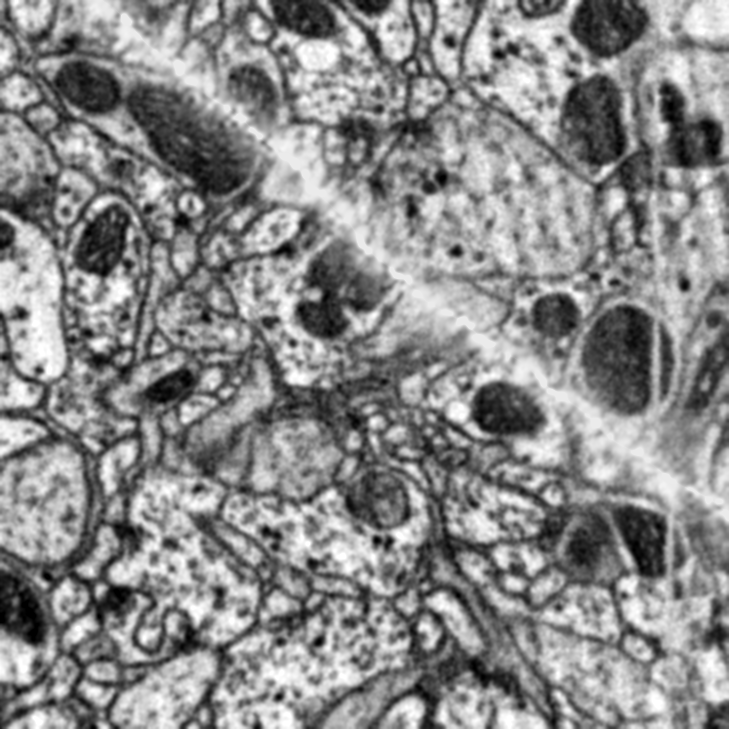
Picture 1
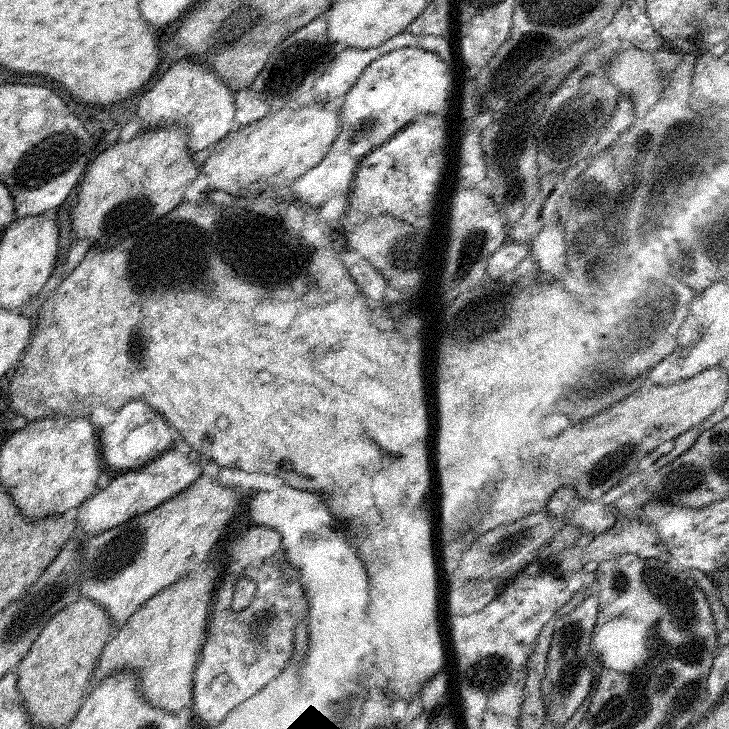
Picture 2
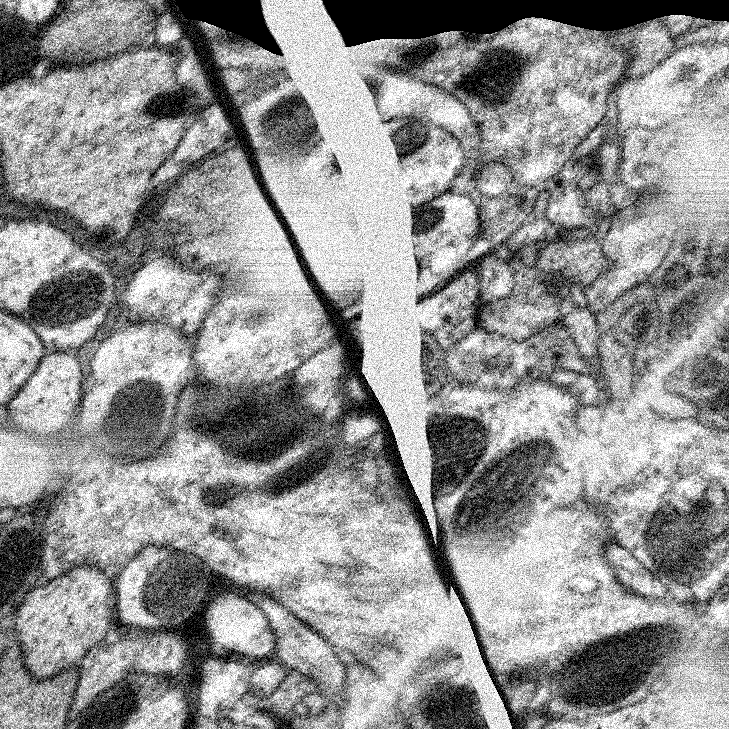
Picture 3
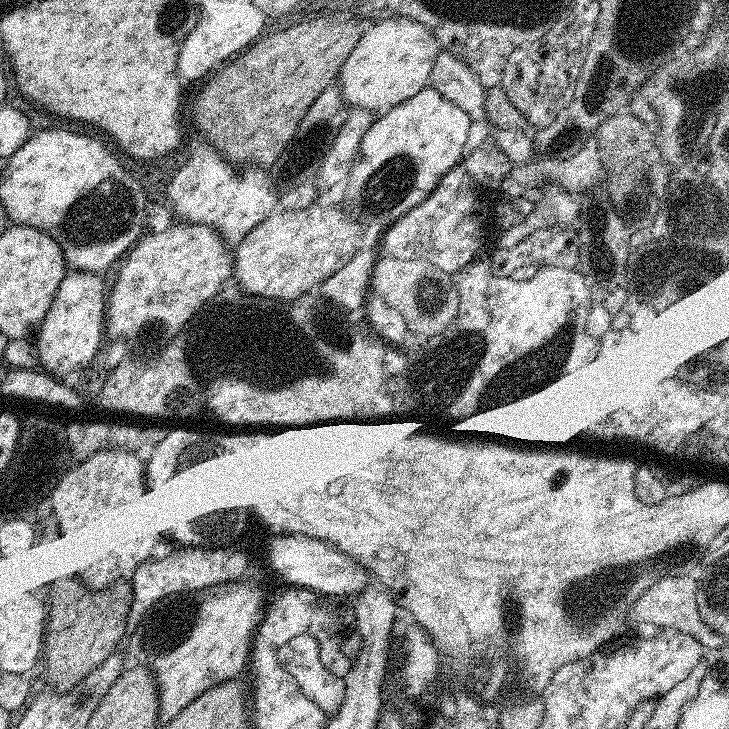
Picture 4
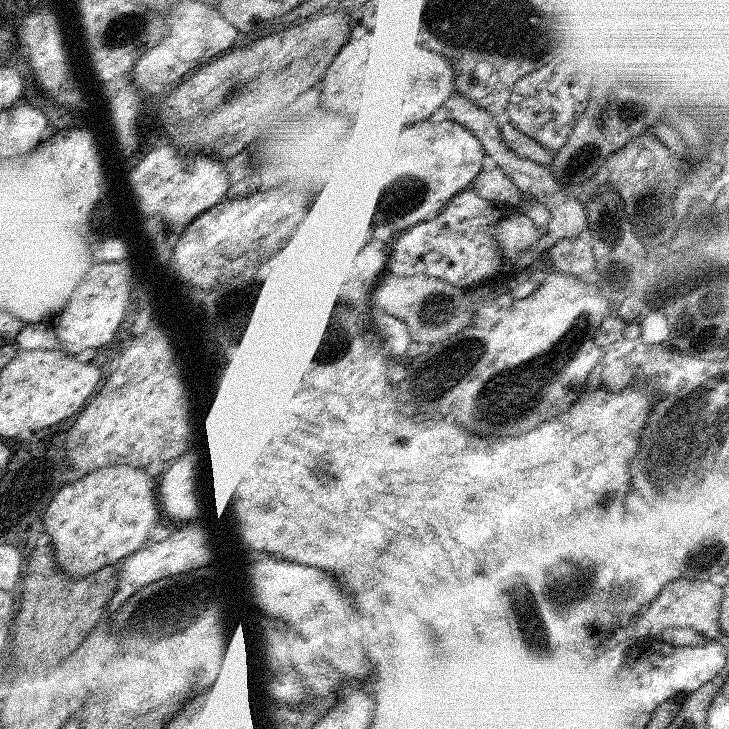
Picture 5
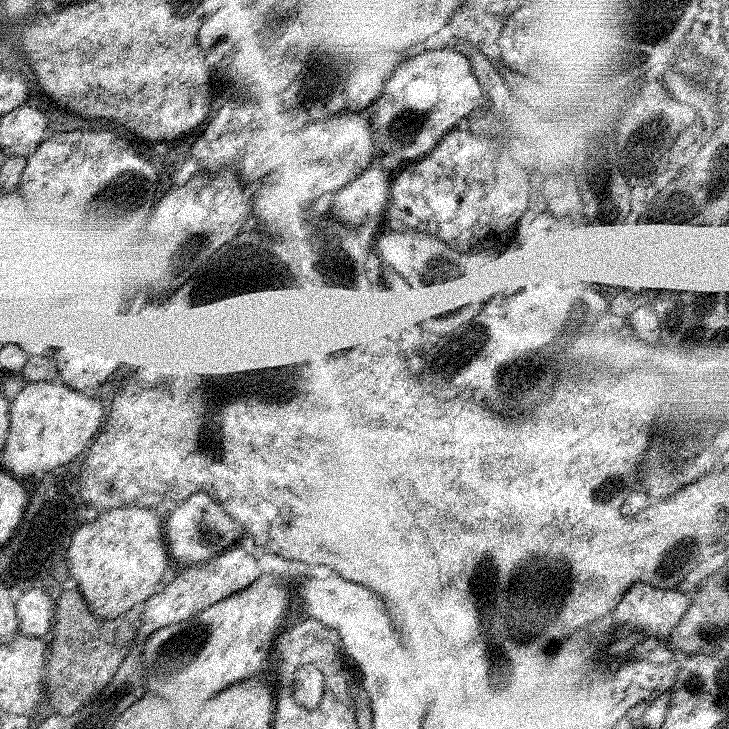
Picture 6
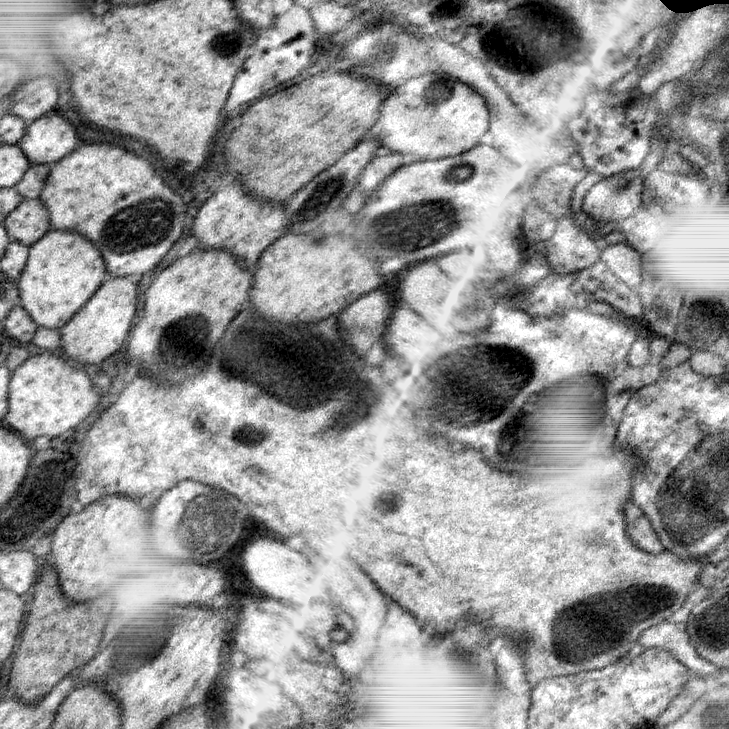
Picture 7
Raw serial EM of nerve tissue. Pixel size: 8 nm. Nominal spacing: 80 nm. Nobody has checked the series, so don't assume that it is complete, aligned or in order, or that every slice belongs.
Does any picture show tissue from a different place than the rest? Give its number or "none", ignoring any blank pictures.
1

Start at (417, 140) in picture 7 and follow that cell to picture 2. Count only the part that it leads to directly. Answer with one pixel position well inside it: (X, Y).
(381, 3)

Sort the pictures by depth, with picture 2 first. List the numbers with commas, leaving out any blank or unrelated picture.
2, 6, 5, 4, 7, 3

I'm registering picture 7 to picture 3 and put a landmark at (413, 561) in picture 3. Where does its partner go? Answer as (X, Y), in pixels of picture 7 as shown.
(442, 499)

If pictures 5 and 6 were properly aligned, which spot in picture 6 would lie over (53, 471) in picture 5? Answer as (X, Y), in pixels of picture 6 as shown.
(69, 515)

